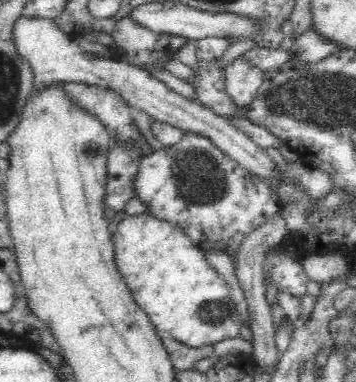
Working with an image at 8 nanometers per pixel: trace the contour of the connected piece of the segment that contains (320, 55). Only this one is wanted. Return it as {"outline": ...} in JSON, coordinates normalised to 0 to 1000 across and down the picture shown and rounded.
{"outline":[[[874,63],[837,97],[834,110],[823,110],[812,131],[817,147],[834,149],[848,165],[874,168],[907,157],[916,147],[935,141],[952,123],[947,113],[907,99],[885,76],[888,71]]]}

